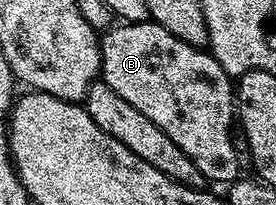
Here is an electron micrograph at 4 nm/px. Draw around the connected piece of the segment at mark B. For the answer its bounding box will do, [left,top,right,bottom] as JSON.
[99,22,241,186]

